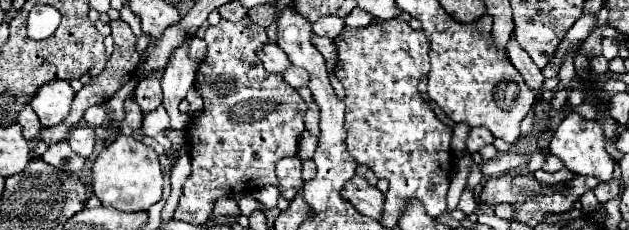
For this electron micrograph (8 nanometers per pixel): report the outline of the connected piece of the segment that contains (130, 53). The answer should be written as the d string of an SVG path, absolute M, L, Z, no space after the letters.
M111 21L109 25L111 25L111 37L113 37L113 41L115 41L115 49L113 49L113 53L109 55L105 69L103 69L97 77L93 77L89 85L85 85L79 93L75 93L75 99L73 99L73 105L71 105L69 115L67 115L59 125L49 127L49 129L43 129L41 135L37 137L39 141L43 141L43 143L47 143L47 145L53 145L53 143L59 143L59 141L67 139L69 131L81 123L83 111L85 111L87 107L99 105L99 103L107 103L107 101L115 95L115 91L121 89L121 87L133 77L133 73L135 73L135 69L137 69L137 63L139 63L139 53L135 51L135 41L137 41L137 39L135 39L135 35L129 31L129 25L127 25L125 21Z

